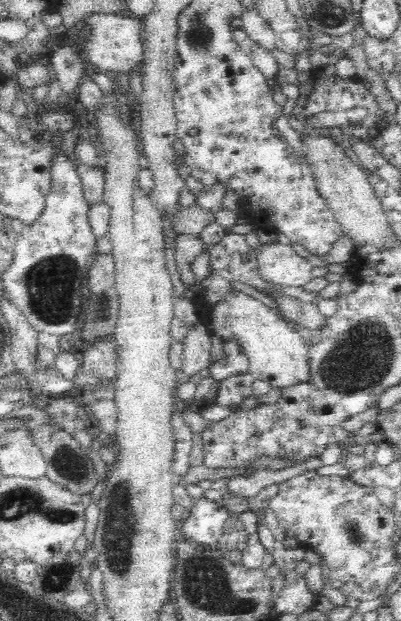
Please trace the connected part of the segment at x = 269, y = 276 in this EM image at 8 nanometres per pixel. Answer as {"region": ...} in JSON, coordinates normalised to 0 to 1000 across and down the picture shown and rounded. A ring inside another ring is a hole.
{"region":[[[688,386],[651,393],[636,404],[648,446],[671,459],[746,464],[781,448],[778,425],[746,411],[728,393],[701,393]]]}

